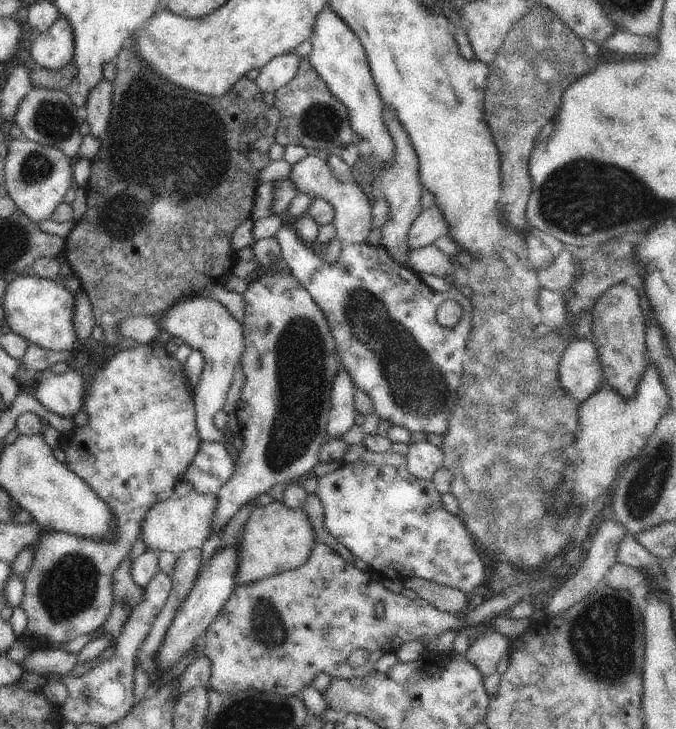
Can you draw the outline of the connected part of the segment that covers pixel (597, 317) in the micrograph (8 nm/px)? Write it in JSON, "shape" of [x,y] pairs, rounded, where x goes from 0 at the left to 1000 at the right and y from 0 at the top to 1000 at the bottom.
{"shape":[[[910,390],[886,406],[876,422],[874,468],[882,476],[892,508],[893,524],[911,532],[923,546],[935,546],[941,527],[956,502],[953,486],[953,428],[944,401],[929,390]]]}

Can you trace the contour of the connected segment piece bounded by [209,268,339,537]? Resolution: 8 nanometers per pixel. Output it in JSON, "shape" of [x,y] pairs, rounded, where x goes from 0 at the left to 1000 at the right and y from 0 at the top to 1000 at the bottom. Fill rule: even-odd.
{"shape":[[[407,368],[392,372],[386,384],[370,387],[359,407],[359,509],[364,525],[355,550],[345,562],[357,586],[359,613],[343,653],[321,675],[311,737],[333,727],[361,691],[391,675],[399,675],[408,664],[426,665],[462,652],[464,639],[472,634],[472,617],[484,602],[488,539],[501,502],[499,469],[481,431],[435,376],[414,377]]]}

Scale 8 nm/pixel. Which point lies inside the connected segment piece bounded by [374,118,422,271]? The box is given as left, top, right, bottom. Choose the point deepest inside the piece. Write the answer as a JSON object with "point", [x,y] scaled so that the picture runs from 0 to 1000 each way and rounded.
{"point":[589,251]}

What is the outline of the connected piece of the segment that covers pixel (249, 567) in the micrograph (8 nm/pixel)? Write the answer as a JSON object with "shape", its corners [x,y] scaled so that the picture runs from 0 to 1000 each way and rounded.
{"shape":[[[414,687],[383,694],[361,720],[354,741],[354,781],[349,786],[349,805],[368,802],[402,789],[447,776],[457,764],[467,739],[459,716],[447,700],[429,701]]]}

